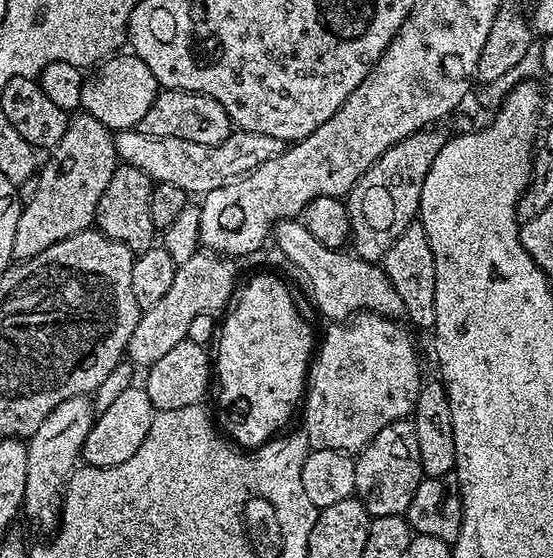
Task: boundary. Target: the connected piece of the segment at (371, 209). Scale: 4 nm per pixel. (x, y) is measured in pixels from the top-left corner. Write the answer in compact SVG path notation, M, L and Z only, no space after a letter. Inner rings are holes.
M434 130L414 132L408 138L393 144L372 167L354 184L352 191L345 197L346 216L350 219L350 239L353 255L362 260L381 261L387 250L404 234L409 224L415 223L418 214L418 203L424 186L424 178L436 158L436 154L442 149L443 137L438 137Z

